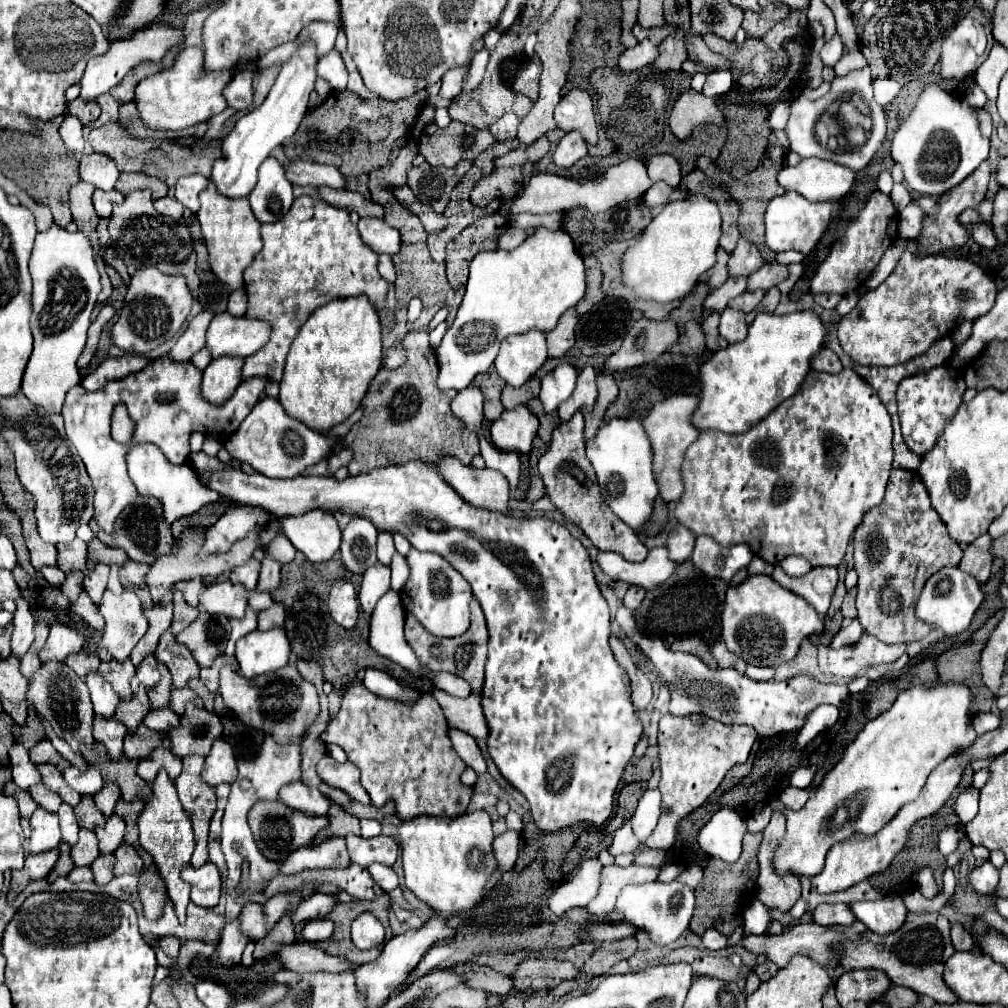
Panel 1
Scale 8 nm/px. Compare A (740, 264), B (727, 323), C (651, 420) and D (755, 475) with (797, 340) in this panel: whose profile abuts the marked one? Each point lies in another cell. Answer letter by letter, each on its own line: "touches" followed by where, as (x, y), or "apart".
A: apart
B: touches (743, 339)
C: touches (692, 413)
D: touches (763, 417)

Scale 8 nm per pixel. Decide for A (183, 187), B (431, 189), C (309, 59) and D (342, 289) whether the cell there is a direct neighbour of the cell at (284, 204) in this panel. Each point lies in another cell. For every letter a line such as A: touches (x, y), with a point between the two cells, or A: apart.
A: apart
B: apart
C: touches (257, 176)
D: touches (282, 216)

